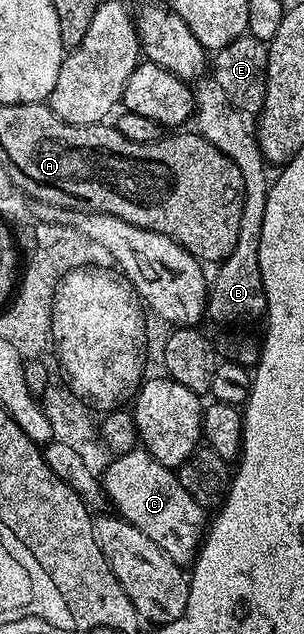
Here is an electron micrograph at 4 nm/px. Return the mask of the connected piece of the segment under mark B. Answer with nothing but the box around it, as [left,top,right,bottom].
[195,102,271,324]

